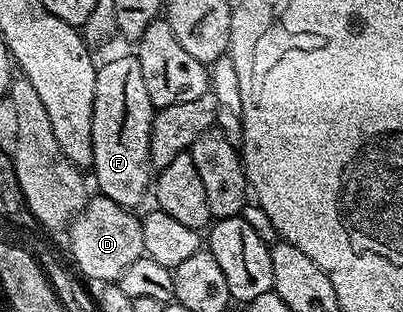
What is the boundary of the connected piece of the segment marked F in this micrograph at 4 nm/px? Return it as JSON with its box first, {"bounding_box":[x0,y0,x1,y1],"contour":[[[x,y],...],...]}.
{"bounding_box":[92,57,155,208],"contour":[[[137,57],[114,58],[98,66],[92,108],[92,173],[101,197],[127,208],[138,208],[146,189],[151,189],[150,141],[155,113]]]}

